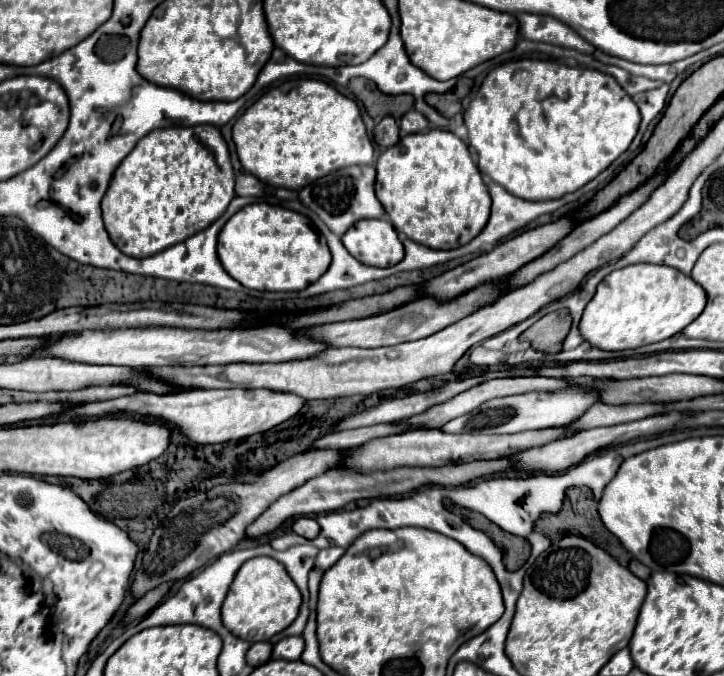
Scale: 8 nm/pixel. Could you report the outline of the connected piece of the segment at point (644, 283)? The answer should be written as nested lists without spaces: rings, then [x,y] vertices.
[[[634,264],[610,272],[586,306],[578,330],[586,342],[600,350],[626,350],[654,344],[678,334],[706,306],[706,292],[690,276],[670,266]]]

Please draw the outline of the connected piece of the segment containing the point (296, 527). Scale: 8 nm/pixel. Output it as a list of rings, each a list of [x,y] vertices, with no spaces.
[[[302,516],[302,518],[294,520],[292,532],[296,532],[298,536],[304,536],[304,538],[308,538],[308,540],[312,540],[312,538],[318,536],[320,526],[318,526],[318,522],[316,522],[314,518],[304,518],[304,516]]]

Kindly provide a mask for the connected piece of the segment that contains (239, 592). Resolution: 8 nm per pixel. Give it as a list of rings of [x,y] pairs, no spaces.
[[[274,558],[248,560],[236,574],[228,596],[222,604],[222,622],[238,638],[248,642],[270,640],[274,634],[288,628],[300,610],[302,594],[288,576],[286,568]]]

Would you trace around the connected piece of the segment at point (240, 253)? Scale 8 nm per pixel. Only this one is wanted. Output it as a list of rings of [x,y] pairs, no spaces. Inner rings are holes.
[[[266,202],[238,210],[222,228],[218,258],[224,270],[250,290],[298,292],[318,280],[330,266],[326,240],[312,228],[312,222],[288,208]]]

